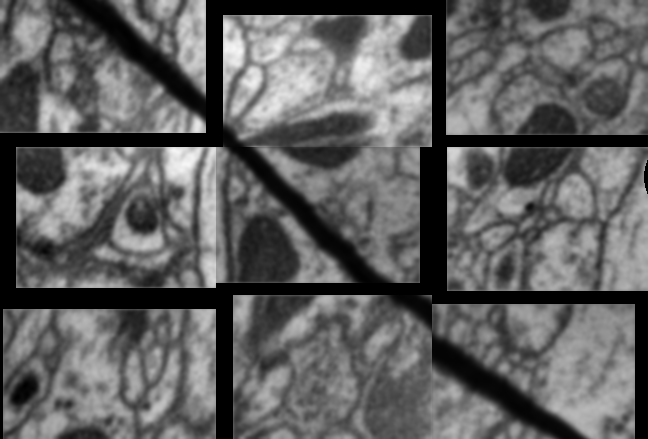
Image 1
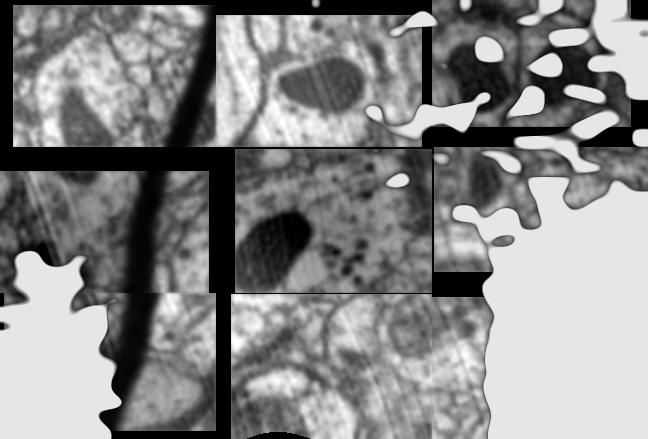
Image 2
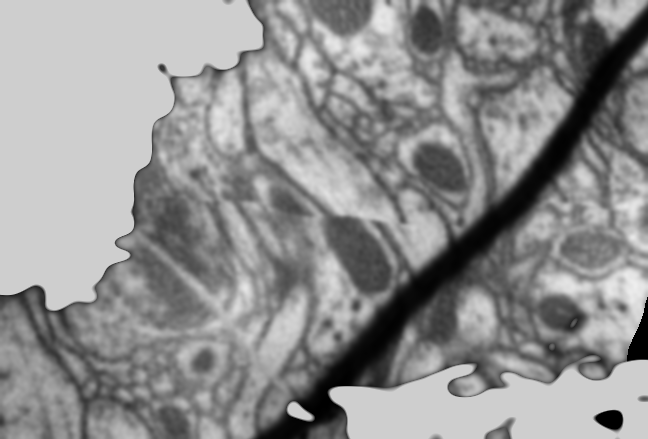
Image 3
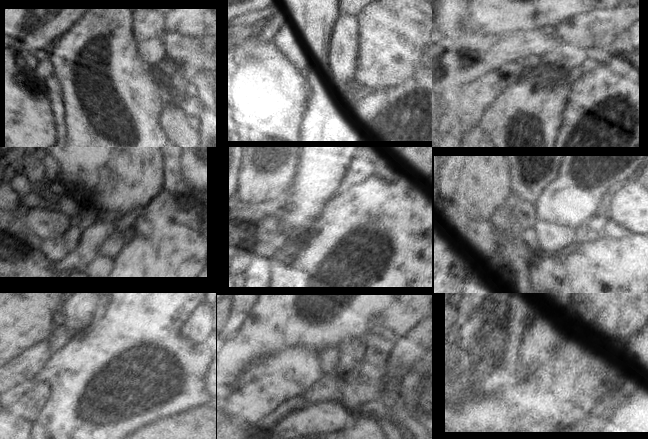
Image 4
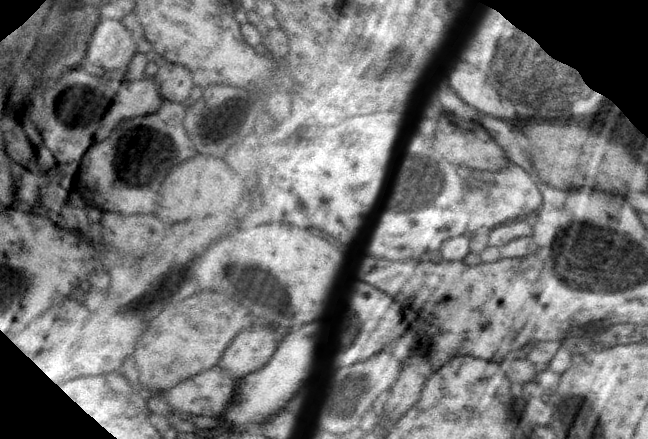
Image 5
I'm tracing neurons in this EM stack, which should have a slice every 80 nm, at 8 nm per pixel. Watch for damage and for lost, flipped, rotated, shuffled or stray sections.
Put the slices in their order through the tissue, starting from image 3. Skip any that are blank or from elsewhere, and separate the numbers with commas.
3, 1, 4, 2, 5

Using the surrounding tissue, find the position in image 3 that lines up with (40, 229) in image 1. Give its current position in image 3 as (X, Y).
(513, 104)

